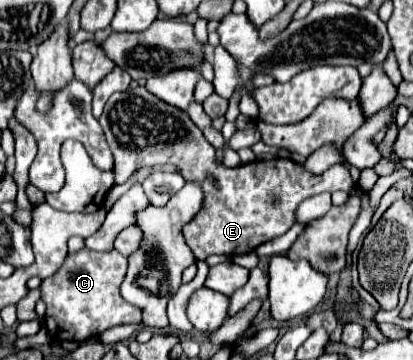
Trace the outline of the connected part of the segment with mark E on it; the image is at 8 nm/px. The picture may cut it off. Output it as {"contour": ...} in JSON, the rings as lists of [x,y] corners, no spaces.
{"contour":[[[144,86],[112,94],[104,106],[100,126],[114,154],[116,184],[124,184],[132,172],[142,166],[170,164],[186,182],[194,182],[202,188],[202,208],[182,228],[186,244],[198,260],[206,260],[210,254],[246,254],[260,244],[286,234],[296,222],[298,204],[320,192],[344,190],[348,194],[359,195],[362,200],[362,212],[349,233],[348,254],[356,249],[361,236],[370,226],[374,211],[369,205],[369,191],[352,182],[348,167],[332,166],[324,174],[312,174],[290,158],[274,158],[226,168],[216,160],[216,148],[204,138],[202,130],[196,128],[186,110],[162,102]]]}

